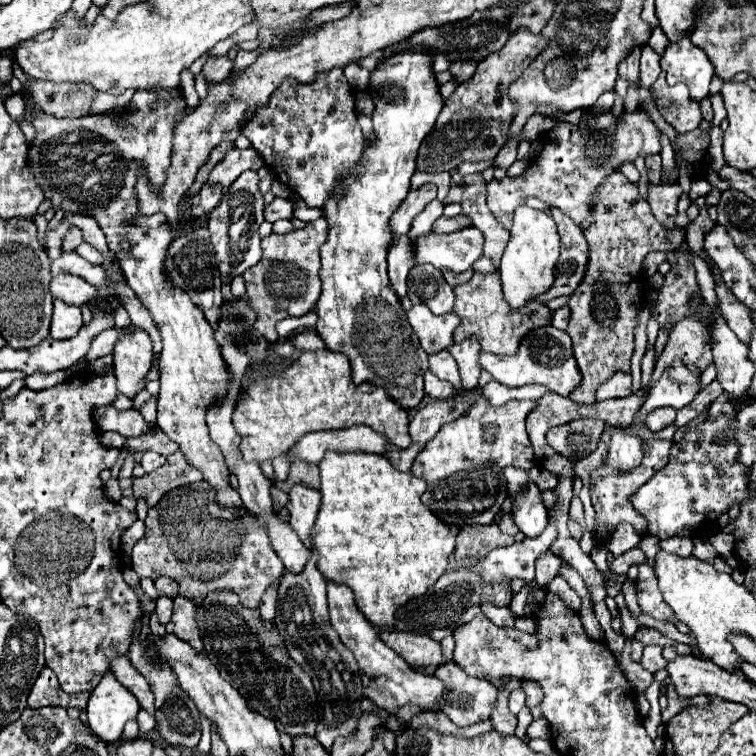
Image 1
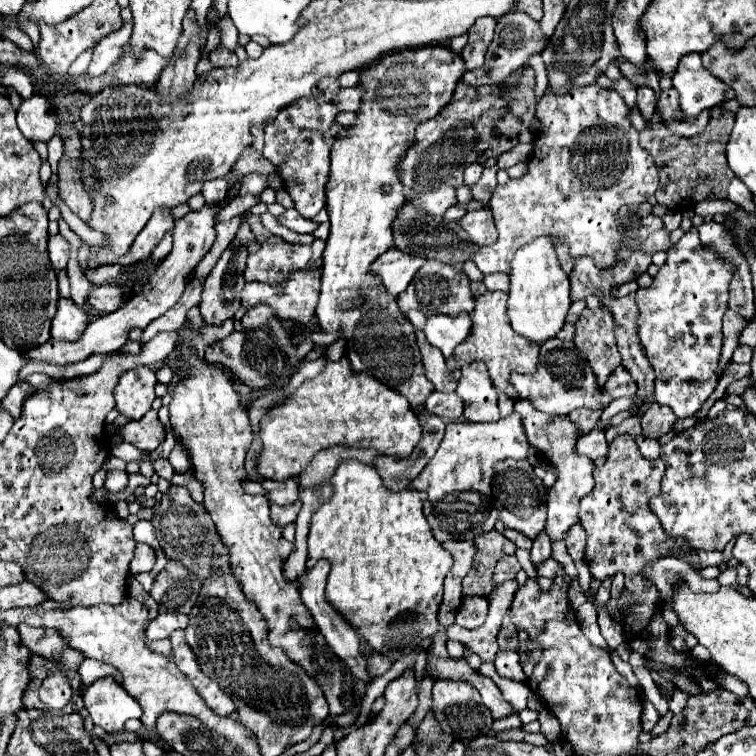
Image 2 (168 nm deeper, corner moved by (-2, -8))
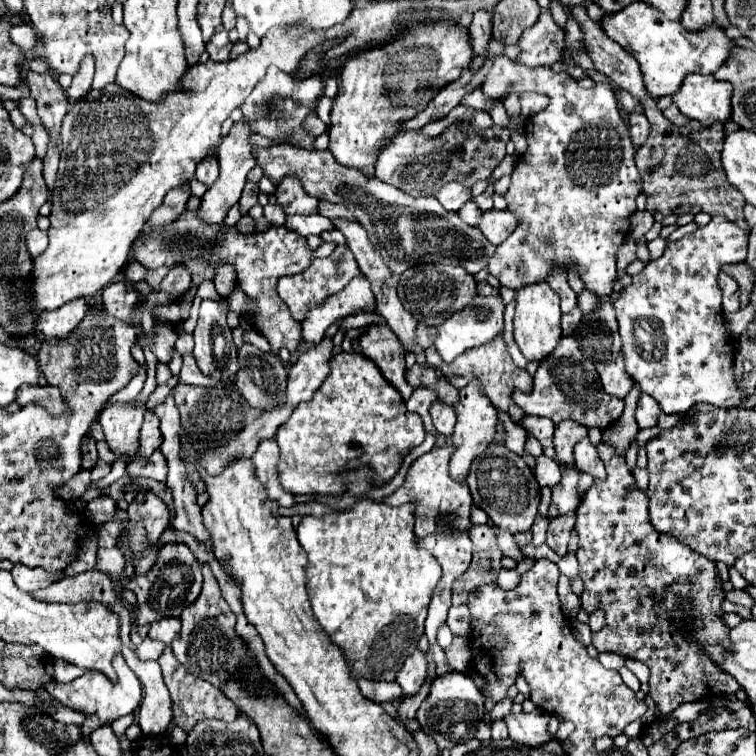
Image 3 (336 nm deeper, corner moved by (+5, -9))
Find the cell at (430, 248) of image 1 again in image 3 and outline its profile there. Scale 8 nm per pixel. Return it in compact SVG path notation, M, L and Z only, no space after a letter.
M355 277L345 285L345 289L335 295L329 295L325 301L307 311L307 317L301 323L303 341L309 345L317 345L337 319L359 311L373 311L373 307L375 297L367 277Z

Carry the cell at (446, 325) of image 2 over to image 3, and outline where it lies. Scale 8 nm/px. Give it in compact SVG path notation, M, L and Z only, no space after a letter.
M477 295L463 311L449 317L439 327L439 337L437 337L437 343L435 343L443 361L451 363L463 351L473 349L473 347L481 347L481 345L493 341L495 337L499 337L503 333L503 311L505 311L505 301L503 301L501 295L491 295L491 297Z

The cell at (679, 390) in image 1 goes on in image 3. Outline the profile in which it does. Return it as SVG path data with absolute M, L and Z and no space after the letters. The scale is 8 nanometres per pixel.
M713 217L705 227L671 243L659 259L649 261L615 301L619 335L623 339L625 369L629 377L639 383L641 391L649 393L661 405L663 413L681 415L695 403L735 407L749 397L735 383L735 345L723 323L721 289L717 285L717 275L723 265L745 261L747 241L747 233L741 231L737 225L733 225L731 221L723 221L723 217Z

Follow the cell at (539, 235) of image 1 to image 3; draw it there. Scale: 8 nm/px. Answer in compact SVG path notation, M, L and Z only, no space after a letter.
M533 283L517 291L517 307L515 307L515 341L527 361L541 361L551 355L561 341L561 309L557 293L543 283Z

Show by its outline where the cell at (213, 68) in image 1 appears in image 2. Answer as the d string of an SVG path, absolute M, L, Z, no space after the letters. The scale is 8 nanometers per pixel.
M216 48L216 50L210 54L210 60L212 60L212 66L214 66L214 68L226 68L226 66L236 68L236 66L238 66L236 54L234 54L234 52L228 52L228 50L222 50L222 48Z

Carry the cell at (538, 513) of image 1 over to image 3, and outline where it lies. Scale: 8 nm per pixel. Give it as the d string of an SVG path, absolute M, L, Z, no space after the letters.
M491 443L473 461L469 477L467 477L467 485L471 489L473 503L479 509L483 509L497 527L507 529L513 535L531 529L537 517L539 501L541 501L539 483L535 481L527 463L519 455L511 453L503 443Z

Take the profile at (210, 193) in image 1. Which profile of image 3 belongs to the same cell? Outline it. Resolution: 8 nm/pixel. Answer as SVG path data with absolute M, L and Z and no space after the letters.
M209 153L199 165L197 165L197 181L205 183L205 185L213 185L213 181L217 179L217 173L219 173L219 163L217 163L217 157L215 153Z

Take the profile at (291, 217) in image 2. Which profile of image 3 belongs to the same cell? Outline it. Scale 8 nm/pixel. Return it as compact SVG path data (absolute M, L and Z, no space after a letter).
M313 213L313 215L293 215L293 217L287 217L287 223L285 223L287 229L293 229L295 233L303 235L303 237L309 237L309 235L321 235L323 231L331 231L333 229L333 223L331 219L319 215L319 213Z

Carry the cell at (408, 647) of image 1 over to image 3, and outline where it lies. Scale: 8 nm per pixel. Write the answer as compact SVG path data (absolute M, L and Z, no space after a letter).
M533 709L531 713L509 713L505 717L505 723L509 727L509 737L521 745L539 747L551 739L555 739L549 731L549 713L541 709Z

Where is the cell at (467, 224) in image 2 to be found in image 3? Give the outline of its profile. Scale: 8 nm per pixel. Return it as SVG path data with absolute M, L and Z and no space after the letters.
M485 211L481 217L481 225L479 229L485 233L485 237L493 243L499 245L503 243L519 225L519 219L515 215L511 215L509 211Z

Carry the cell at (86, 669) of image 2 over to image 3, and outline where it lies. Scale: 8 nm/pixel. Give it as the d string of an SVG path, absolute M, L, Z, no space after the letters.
M54 659L53 669L55 669L55 671L53 671L53 679L55 679L57 683L69 683L69 681L81 677L81 673L85 673L85 669L75 667L75 665L67 663L67 661L59 661L59 659Z

